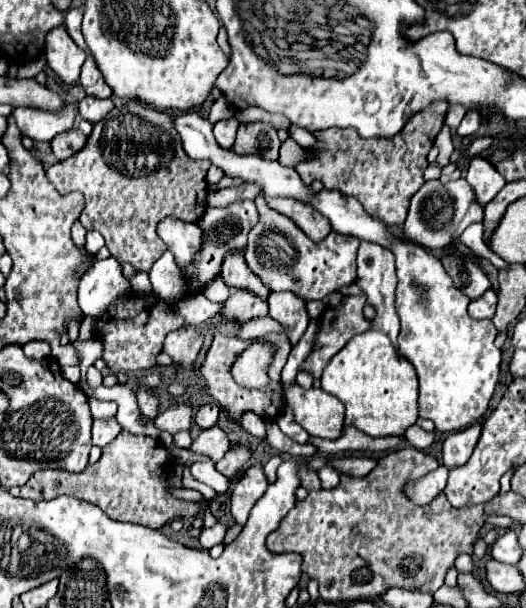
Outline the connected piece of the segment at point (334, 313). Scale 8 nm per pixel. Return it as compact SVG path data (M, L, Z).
M364 295L356 297L346 297L342 307L338 309L326 309L322 317L318 319L320 323L320 333L316 337L314 349L302 369L312 371L314 379L320 379L324 367L328 361L354 337L372 327L372 321L368 321L362 313L364 307Z

